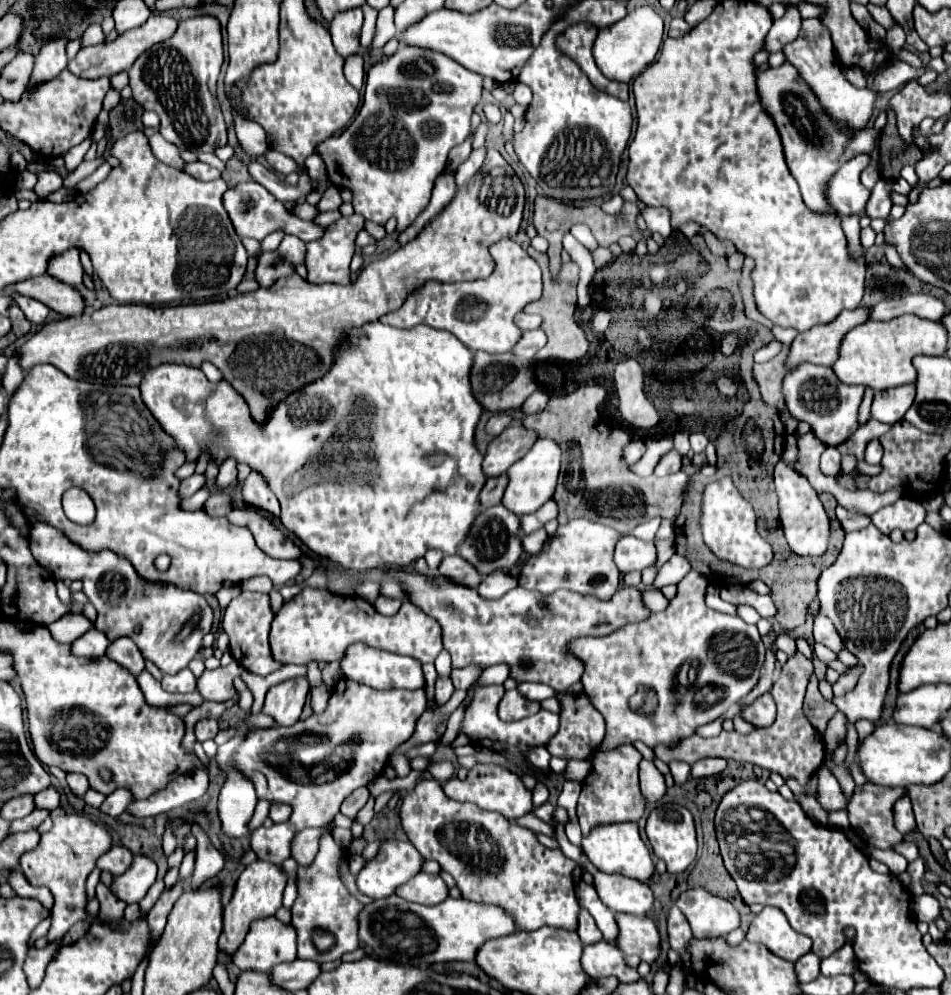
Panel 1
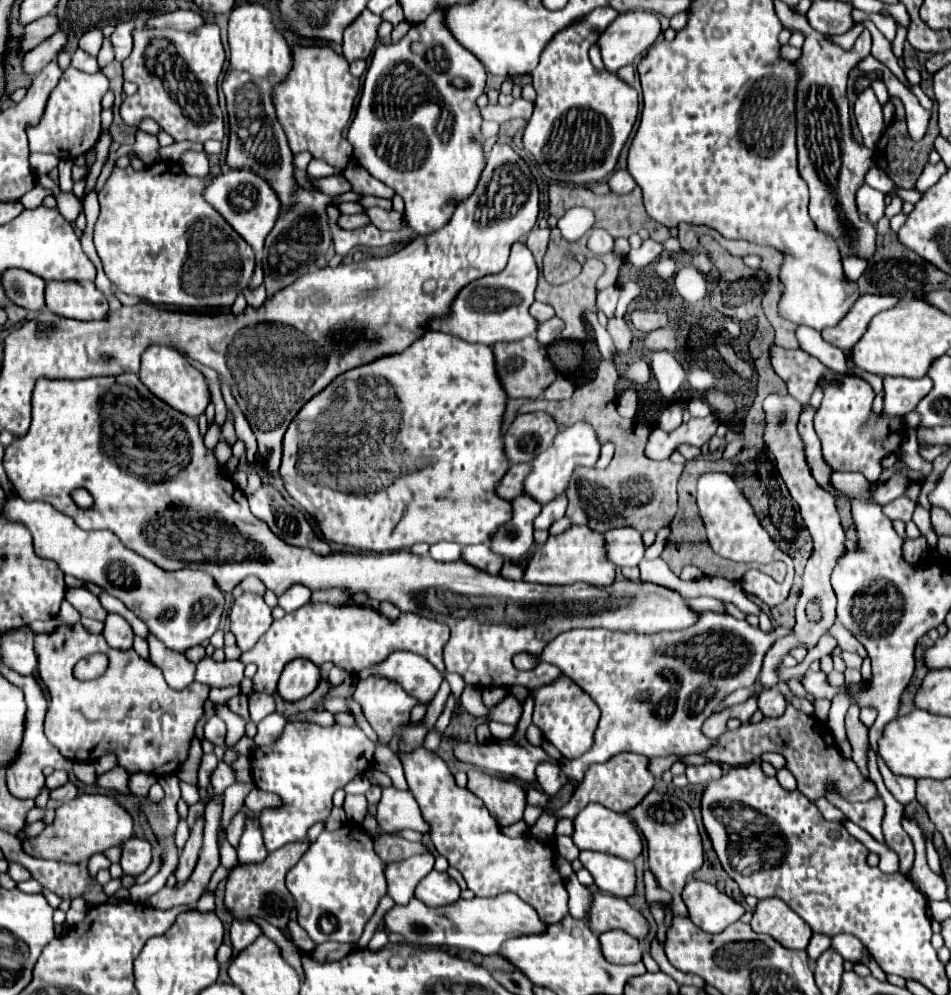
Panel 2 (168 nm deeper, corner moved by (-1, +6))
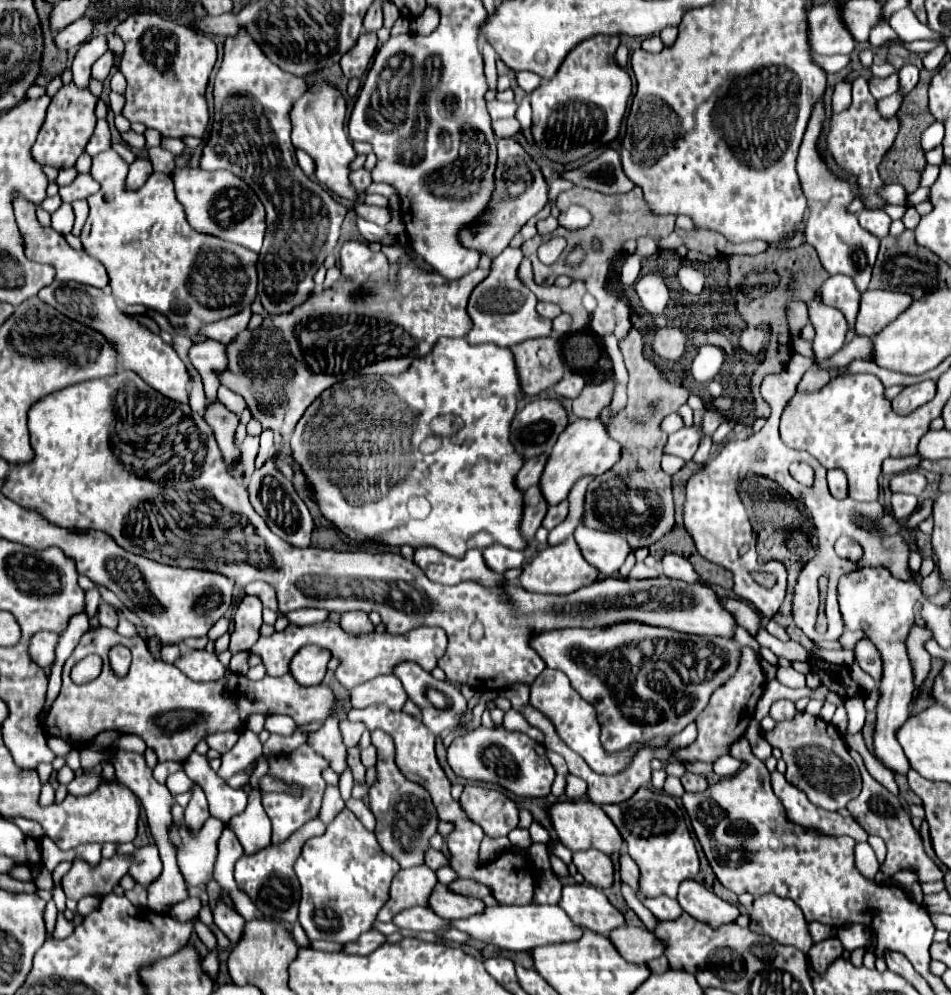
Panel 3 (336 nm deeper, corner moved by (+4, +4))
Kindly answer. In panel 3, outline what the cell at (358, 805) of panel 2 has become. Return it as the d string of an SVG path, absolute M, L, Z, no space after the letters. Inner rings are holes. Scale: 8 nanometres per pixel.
M346 769L342 775L340 775L340 783L338 783L338 787L340 787L340 795L342 795L342 799L344 801L348 801L350 799L350 791L352 791L352 773L350 773L350 769Z

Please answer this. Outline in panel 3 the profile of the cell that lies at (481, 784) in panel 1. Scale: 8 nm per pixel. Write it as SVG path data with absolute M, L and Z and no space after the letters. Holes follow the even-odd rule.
M464 785L460 803L468 817L478 823L488 837L502 837L518 827L518 807L500 791L480 785Z

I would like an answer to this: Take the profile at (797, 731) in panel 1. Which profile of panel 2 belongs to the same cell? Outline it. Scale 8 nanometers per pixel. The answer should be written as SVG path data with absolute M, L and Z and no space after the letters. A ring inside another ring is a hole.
M787 705L787 711L779 719L763 719L761 723L751 723L735 731L727 731L719 739L719 745L707 751L705 755L717 763L747 765L767 751L777 751L787 759L787 769L795 775L797 789L811 801L825 797L827 785L835 785L835 791L851 803L867 801L877 795L875 785L863 779L863 775L851 759L841 755L829 727L823 721L793 709L791 705Z

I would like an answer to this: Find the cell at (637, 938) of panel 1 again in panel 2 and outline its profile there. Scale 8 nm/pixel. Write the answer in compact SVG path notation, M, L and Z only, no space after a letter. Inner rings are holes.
M593 891L587 923L597 935L611 929L623 929L633 937L645 937L649 933L649 923L639 911L629 907L625 899L603 895L601 891Z

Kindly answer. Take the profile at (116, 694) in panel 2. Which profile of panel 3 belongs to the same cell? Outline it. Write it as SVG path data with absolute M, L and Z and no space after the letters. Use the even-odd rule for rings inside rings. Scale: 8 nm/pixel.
M106 627L90 631L92 641L88 643L88 637L84 635L64 665L62 689L42 721L48 737L60 737L72 745L84 745L94 741L94 737L102 731L118 731L122 735L130 733L142 737L148 749L156 751L158 761L164 763L184 761L194 751L196 743L208 733L226 729L242 731L252 713L290 715L298 725L304 725L310 721L324 721L334 711L336 697L326 685L300 689L300 685L292 681L290 673L282 677L264 677L262 681L248 681L244 675L228 673L222 681L196 683L190 681L176 665L154 659L142 637L128 639ZM114 645L124 645L132 651L132 665L124 677L116 675L110 667L108 651ZM90 653L96 653L104 659L102 675L86 685L74 685L70 681L70 669Z

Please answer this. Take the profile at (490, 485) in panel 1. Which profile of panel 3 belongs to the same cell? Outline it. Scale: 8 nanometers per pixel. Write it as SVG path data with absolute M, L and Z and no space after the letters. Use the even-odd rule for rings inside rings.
M538 455L538 457L526 459L526 463L522 465L522 469L520 469L518 475L516 475L516 487L518 487L520 491L526 491L528 487L532 487L532 485L538 483L538 477L542 475L546 457L548 457L548 455Z

